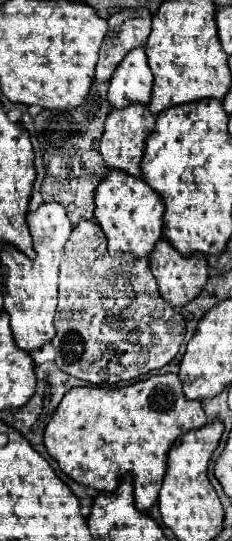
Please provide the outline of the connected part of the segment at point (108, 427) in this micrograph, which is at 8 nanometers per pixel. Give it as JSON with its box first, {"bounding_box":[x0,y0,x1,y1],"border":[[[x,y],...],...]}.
{"bounding_box":[45,373,207,511],"border":[[[175,373],[151,375],[149,379],[131,383],[127,387],[73,387],[59,403],[55,415],[45,427],[47,453],[57,461],[61,471],[73,481],[93,487],[97,491],[115,491],[121,479],[129,473],[135,485],[135,505],[139,511],[149,511],[157,503],[159,489],[167,471],[167,453],[171,445],[187,431],[199,429],[207,423],[201,401],[189,401],[183,395],[181,381]]]}

